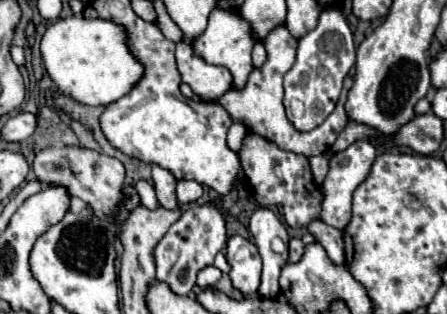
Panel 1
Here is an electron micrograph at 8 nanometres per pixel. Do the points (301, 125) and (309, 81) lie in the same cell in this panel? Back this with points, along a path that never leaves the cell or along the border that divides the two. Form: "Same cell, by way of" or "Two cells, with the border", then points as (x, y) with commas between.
Same cell, by way of (304, 122)

